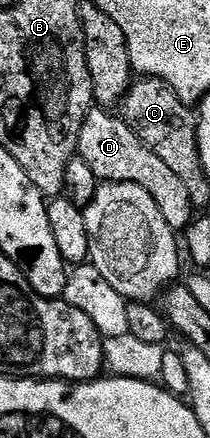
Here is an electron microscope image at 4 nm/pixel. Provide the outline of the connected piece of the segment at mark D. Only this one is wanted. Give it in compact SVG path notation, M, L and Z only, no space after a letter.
M94 107L84 116L78 156L90 163L90 171L94 171L97 182L134 183L150 191L154 203L158 203L158 211L162 211L162 219L170 223L173 231L184 231L194 220L194 206L182 179L178 179L178 175L174 175L174 171L170 171L138 135L134 135L123 116L113 113L104 107Z

